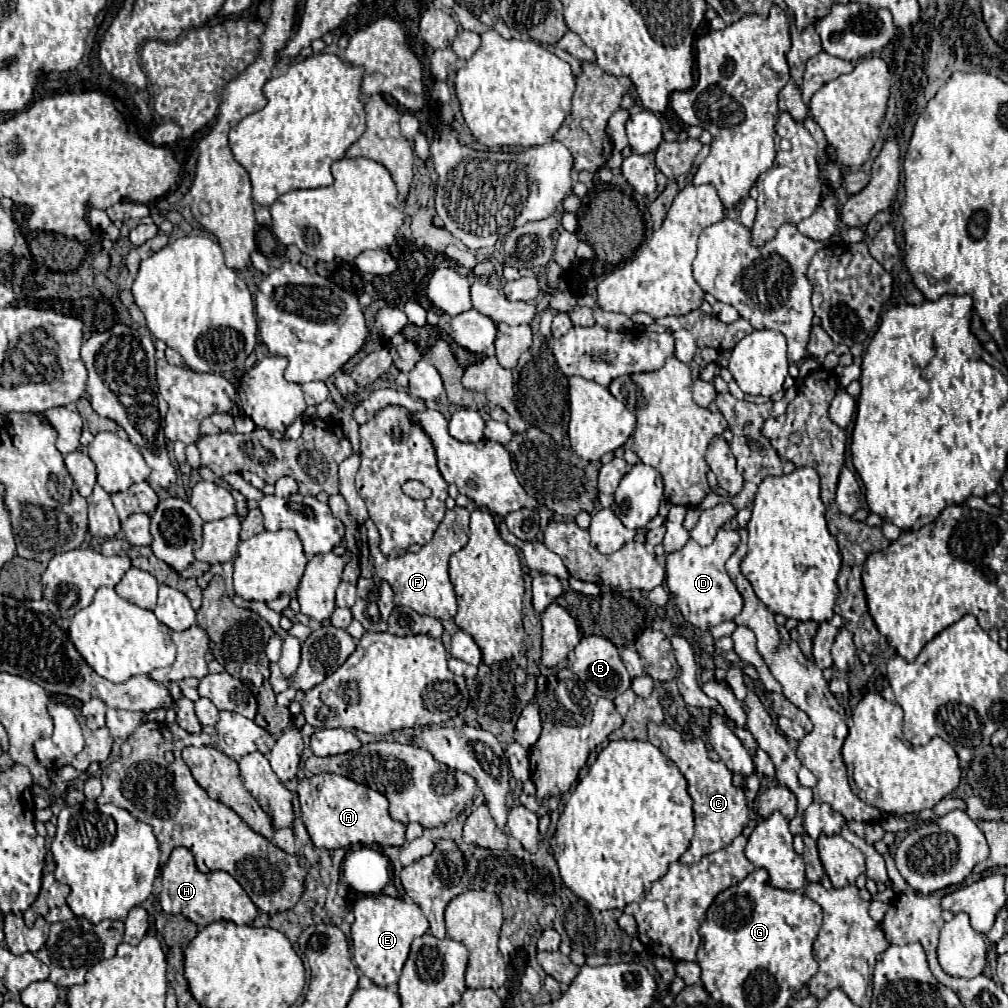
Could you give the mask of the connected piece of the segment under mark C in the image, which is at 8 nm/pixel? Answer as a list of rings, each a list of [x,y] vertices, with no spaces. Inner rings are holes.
[[[647,723],[647,733],[649,733],[649,743],[653,743],[665,757],[669,757],[683,773],[683,777],[687,779],[689,795],[693,799],[695,835],[691,839],[689,849],[683,853],[681,861],[695,863],[703,855],[729,845],[737,835],[741,835],[743,827],[747,825],[749,807],[747,807],[745,791],[733,785],[731,781],[733,775],[729,773],[725,763],[709,759],[707,743],[701,737],[687,737],[685,733],[677,731],[667,723]]]

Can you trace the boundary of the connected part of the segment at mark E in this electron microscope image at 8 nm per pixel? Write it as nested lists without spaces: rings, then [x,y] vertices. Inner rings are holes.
[[[375,895],[375,897],[359,897],[353,905],[355,923],[351,925],[351,939],[353,939],[353,961],[367,975],[375,985],[387,987],[397,983],[401,969],[407,961],[411,941],[429,929],[429,921],[425,913],[411,901],[389,897],[389,895]]]

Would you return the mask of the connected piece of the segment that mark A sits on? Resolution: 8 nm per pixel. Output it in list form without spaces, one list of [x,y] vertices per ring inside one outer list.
[[[321,773],[299,781],[297,795],[301,803],[301,819],[315,847],[339,849],[355,843],[401,847],[405,843],[405,825],[389,817],[387,799],[367,785],[355,783],[343,775]]]

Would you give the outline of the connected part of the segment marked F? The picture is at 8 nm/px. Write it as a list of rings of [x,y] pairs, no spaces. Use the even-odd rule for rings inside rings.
[[[455,507],[455,509],[447,509],[445,513],[445,519],[441,521],[439,529],[435,531],[433,539],[429,543],[425,543],[421,547],[419,553],[405,553],[401,557],[387,557],[381,553],[379,549],[379,543],[381,543],[381,537],[379,537],[379,531],[371,519],[367,519],[365,523],[360,525],[362,546],[360,549],[359,561],[361,561],[361,551],[363,551],[363,545],[367,543],[367,549],[369,549],[369,561],[373,565],[373,577],[374,575],[382,580],[387,581],[393,591],[395,591],[395,605],[397,607],[411,607],[415,609],[417,613],[421,615],[429,615],[429,617],[435,617],[435,619],[453,619],[457,615],[457,603],[455,603],[455,591],[453,591],[453,585],[449,581],[449,575],[447,575],[447,561],[453,553],[457,553],[469,539],[469,511],[465,507]]]

